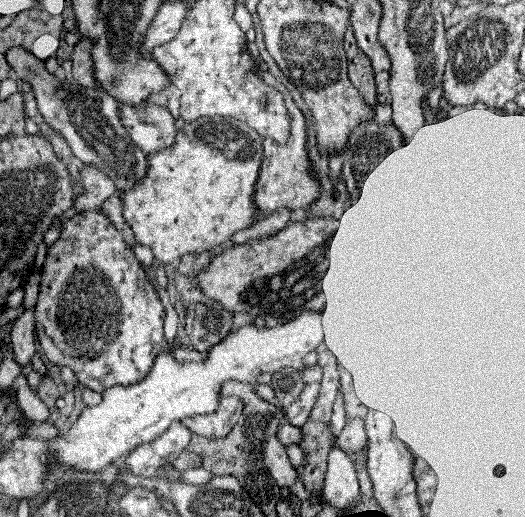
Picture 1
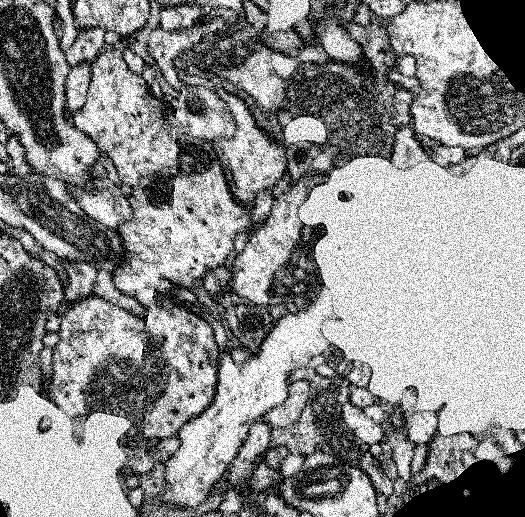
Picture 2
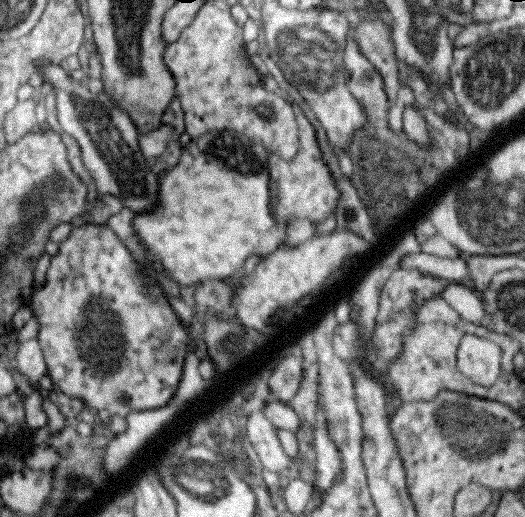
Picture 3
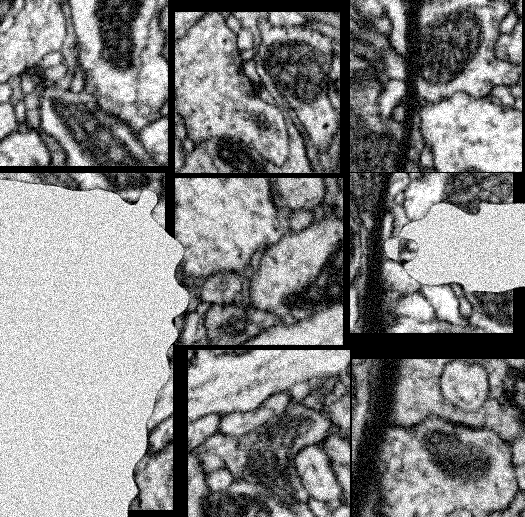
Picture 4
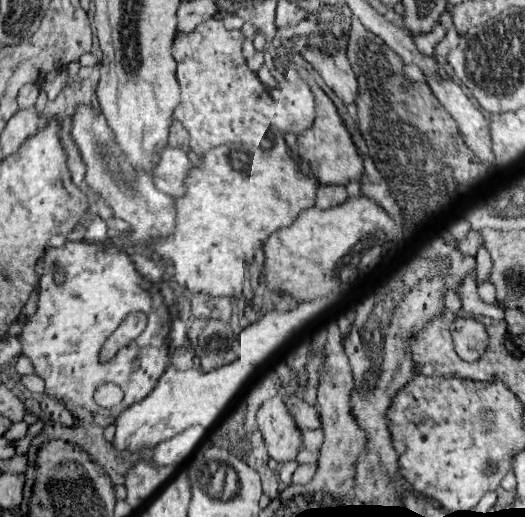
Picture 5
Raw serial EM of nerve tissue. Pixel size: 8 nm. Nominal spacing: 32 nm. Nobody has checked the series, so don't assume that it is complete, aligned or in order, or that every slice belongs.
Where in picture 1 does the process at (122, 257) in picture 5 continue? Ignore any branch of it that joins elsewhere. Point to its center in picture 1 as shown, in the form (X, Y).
(97, 311)

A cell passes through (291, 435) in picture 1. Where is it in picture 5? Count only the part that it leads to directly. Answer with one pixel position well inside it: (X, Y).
(308, 417)

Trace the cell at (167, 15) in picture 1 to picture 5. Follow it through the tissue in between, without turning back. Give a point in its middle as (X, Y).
(190, 12)

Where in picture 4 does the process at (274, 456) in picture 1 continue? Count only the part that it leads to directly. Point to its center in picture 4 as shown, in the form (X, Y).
(315, 465)

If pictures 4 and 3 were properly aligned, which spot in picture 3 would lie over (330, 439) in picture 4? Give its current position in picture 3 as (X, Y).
(275, 408)

